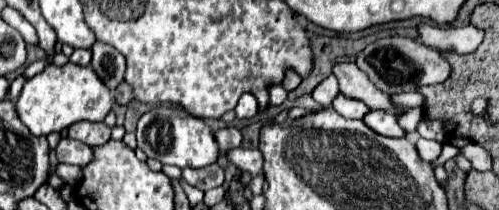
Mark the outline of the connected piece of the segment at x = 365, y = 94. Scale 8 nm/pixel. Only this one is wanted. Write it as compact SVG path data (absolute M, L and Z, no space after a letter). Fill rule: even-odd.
M335 63L333 65L333 75L339 79L341 93L345 93L345 95L349 95L353 99L365 101L369 109L385 109L385 111L393 111L395 115L401 113L401 109L395 109L391 105L389 95L381 93L367 79L367 75L359 71L359 67L355 63Z

